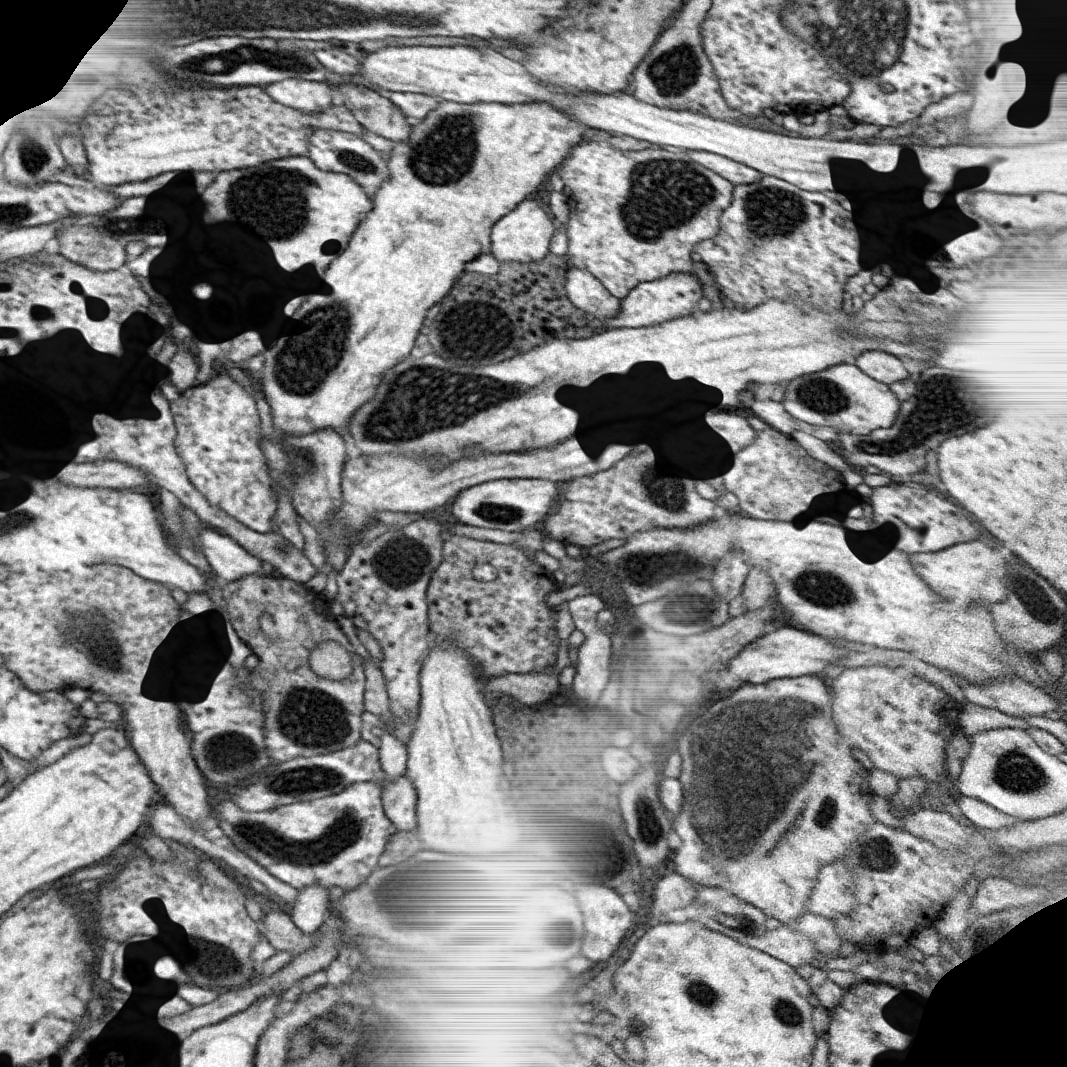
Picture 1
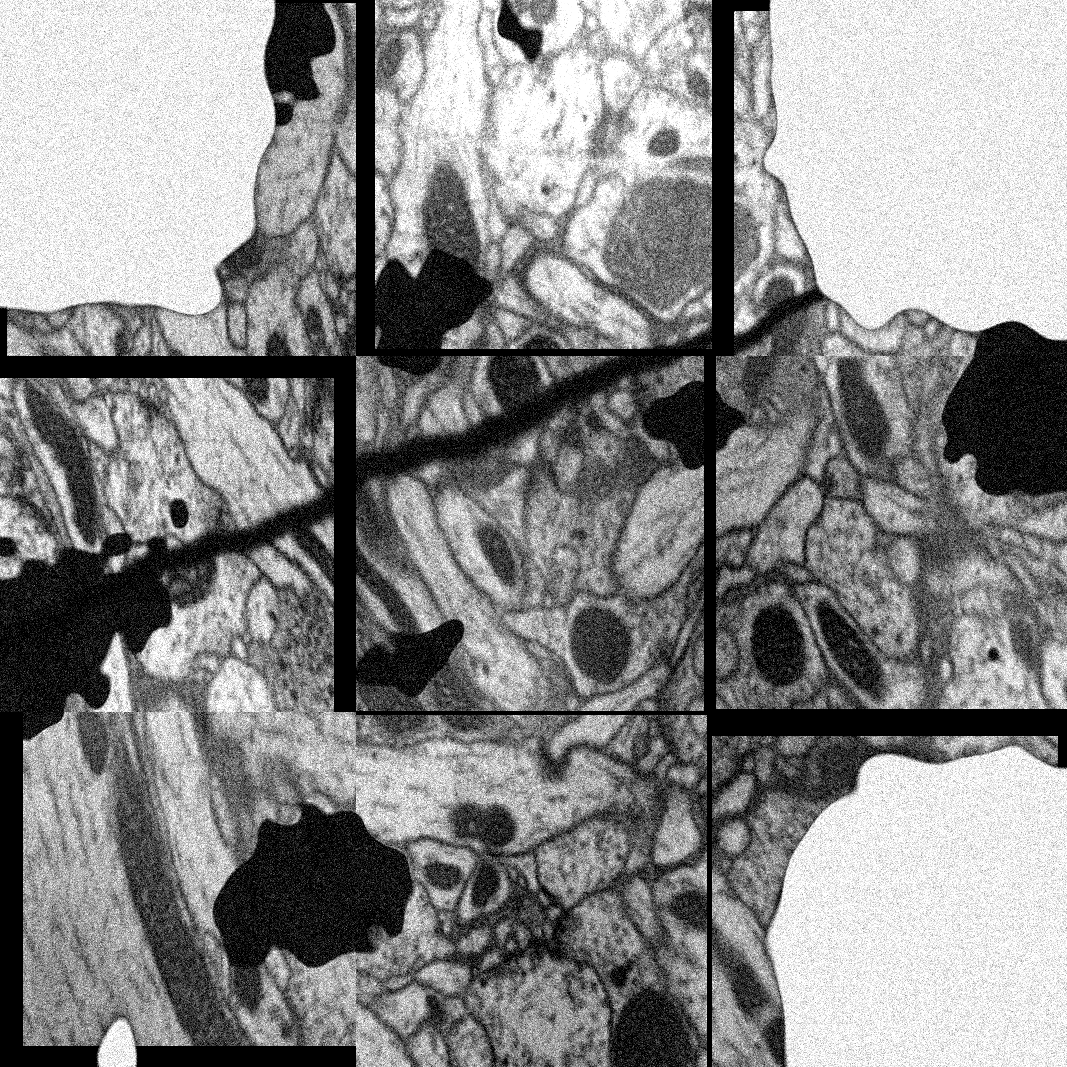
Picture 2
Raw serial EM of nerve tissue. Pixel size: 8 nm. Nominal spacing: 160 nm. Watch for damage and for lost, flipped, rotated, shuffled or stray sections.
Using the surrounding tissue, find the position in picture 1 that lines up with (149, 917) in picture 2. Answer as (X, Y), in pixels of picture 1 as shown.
(406, 7)

